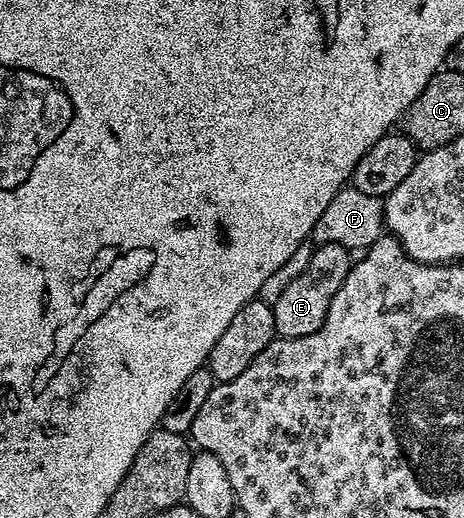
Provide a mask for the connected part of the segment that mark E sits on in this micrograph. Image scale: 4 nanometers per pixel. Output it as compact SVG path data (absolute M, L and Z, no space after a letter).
M323 243L314 249L307 268L287 284L272 305L278 338L298 338L319 332L323 320L327 320L331 300L335 300L335 292L339 292L339 288L343 288L343 280L347 280L351 265L349 256L351 250L339 243Z

